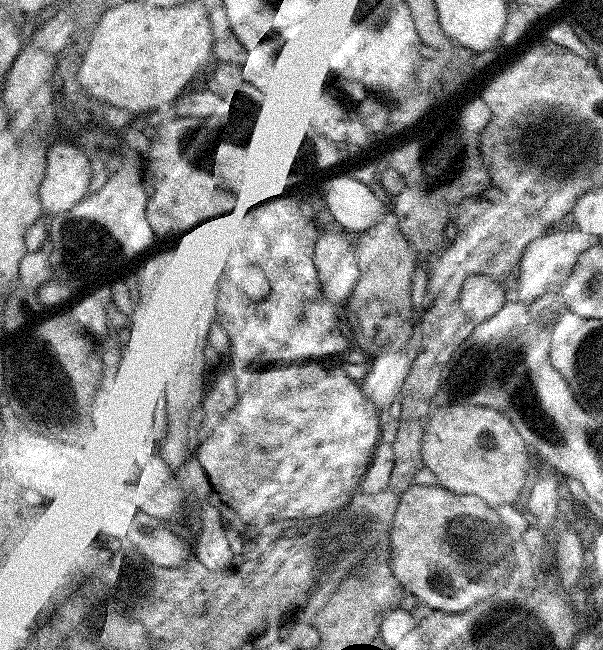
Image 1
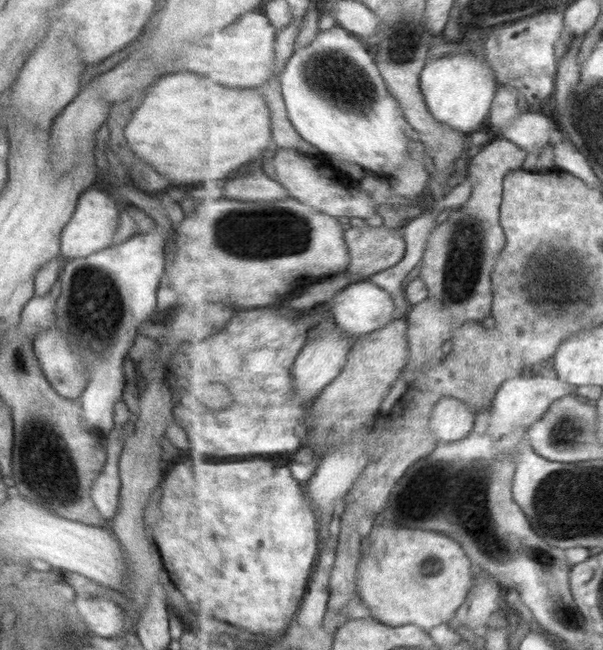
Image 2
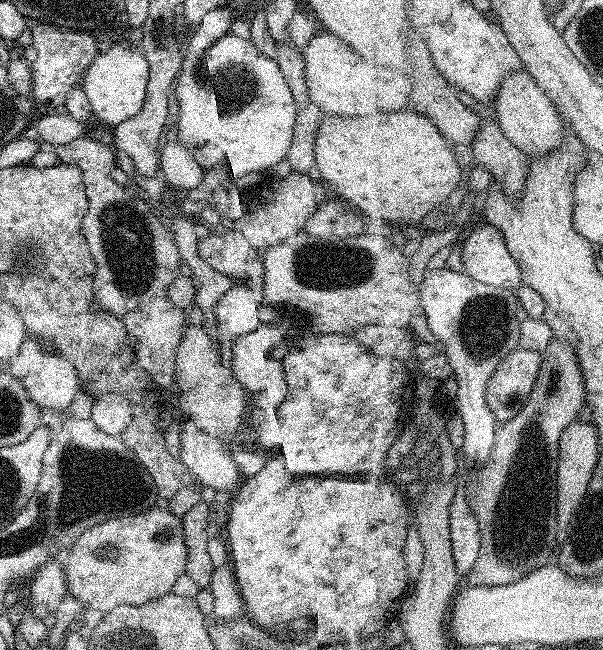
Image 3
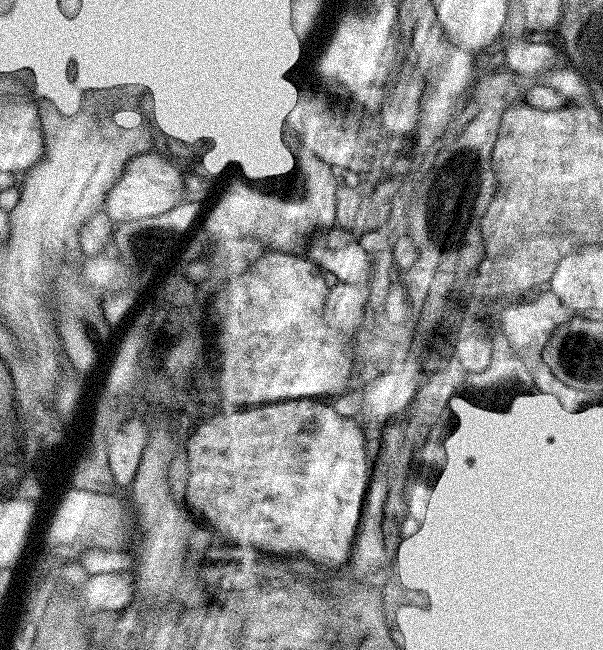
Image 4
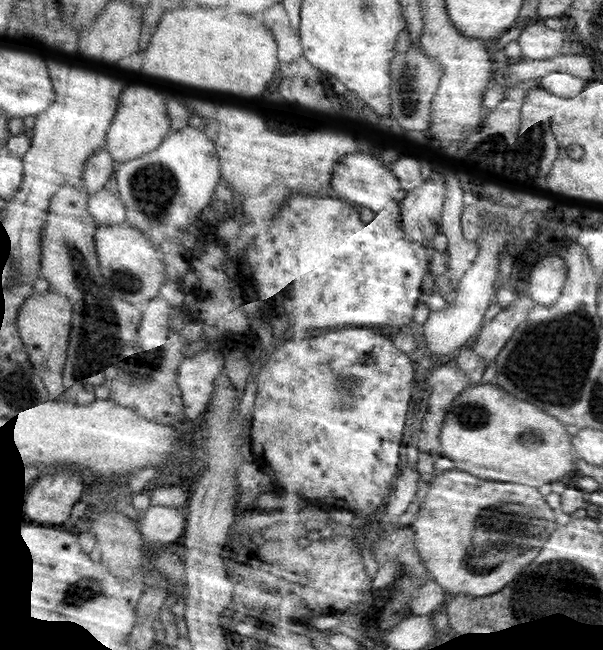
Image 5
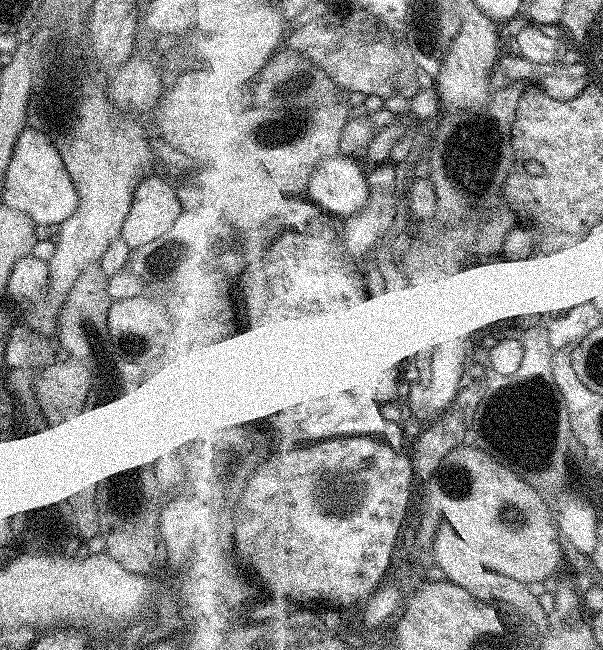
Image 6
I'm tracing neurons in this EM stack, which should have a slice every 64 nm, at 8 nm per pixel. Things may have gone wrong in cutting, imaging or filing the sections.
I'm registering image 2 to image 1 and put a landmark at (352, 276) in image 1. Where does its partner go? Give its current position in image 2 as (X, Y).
(328, 378)

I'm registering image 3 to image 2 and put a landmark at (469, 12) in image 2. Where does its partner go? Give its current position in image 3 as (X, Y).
(110, 12)

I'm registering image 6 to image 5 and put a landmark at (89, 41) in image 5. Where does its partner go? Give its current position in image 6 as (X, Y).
(114, 96)

